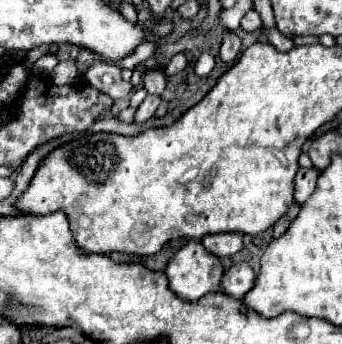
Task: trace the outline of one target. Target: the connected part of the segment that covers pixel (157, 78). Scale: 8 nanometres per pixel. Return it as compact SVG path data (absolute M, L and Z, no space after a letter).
M138 65L134 71L138 71L142 75L142 81L144 81L144 89L148 93L154 93L154 95L160 95L166 87L166 77L164 73L158 73L158 71L150 71L150 69L144 69L142 65Z

